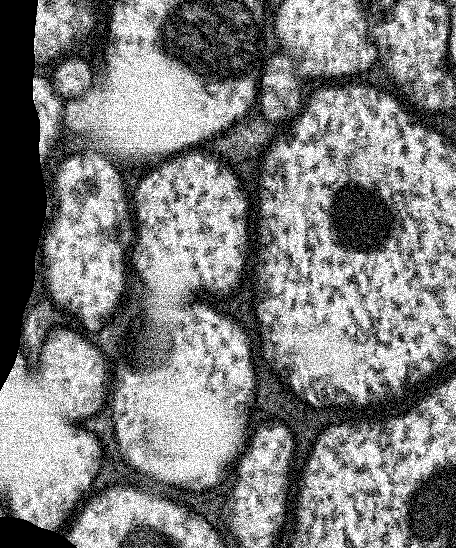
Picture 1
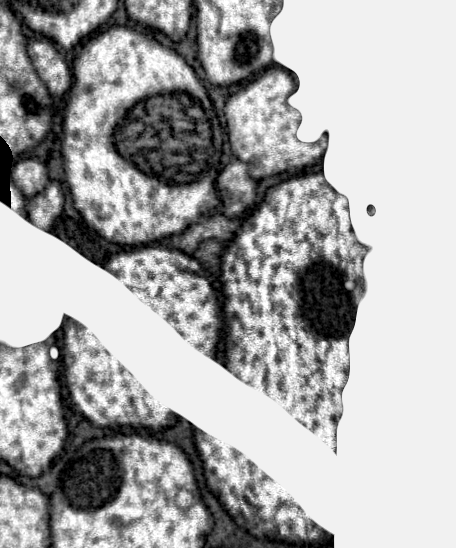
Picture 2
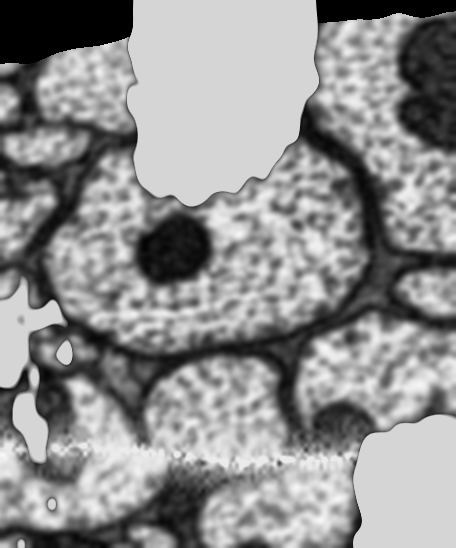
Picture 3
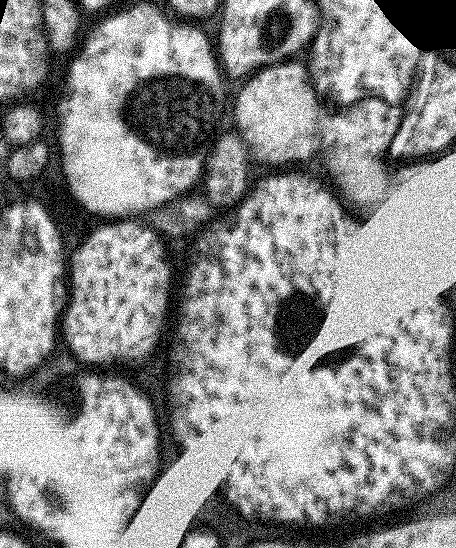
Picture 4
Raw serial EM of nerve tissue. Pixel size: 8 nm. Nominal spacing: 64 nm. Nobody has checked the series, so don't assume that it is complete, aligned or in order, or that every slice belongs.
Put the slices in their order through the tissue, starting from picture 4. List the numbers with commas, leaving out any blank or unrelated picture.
4, 1, 3, 2

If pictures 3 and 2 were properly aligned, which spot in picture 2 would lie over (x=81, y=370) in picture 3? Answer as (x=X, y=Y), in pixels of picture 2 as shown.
(x=214, y=199)

